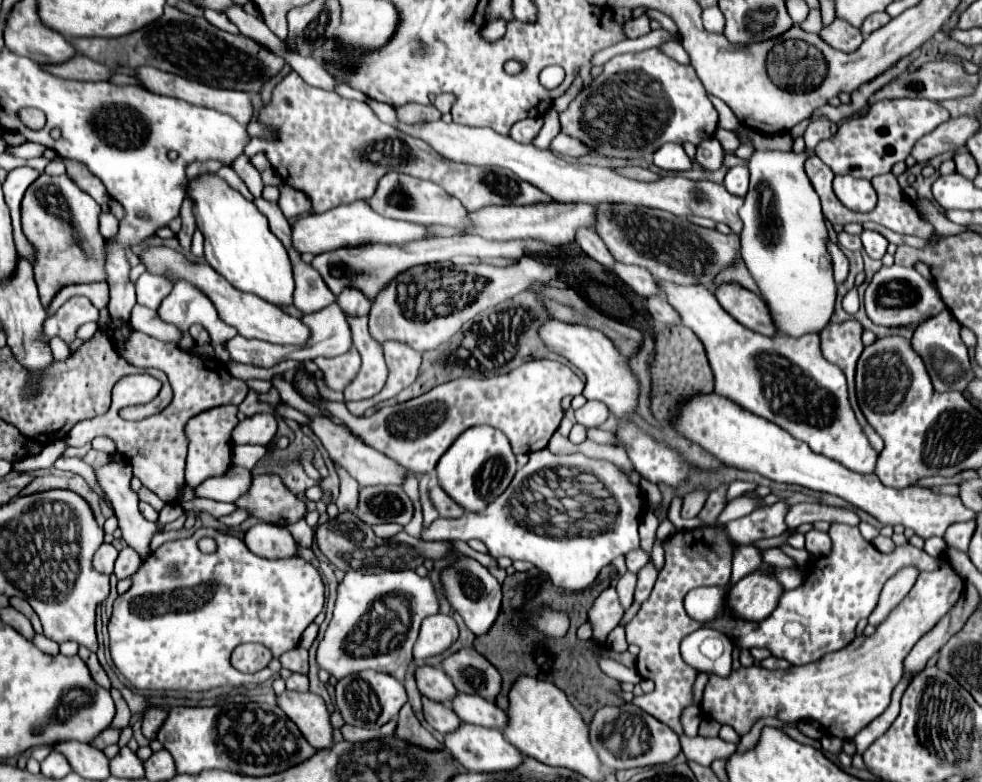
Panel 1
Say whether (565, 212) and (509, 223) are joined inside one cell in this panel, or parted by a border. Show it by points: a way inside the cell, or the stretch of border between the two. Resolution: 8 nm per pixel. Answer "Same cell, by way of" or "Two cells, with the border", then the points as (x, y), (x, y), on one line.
Same cell, by way of (538, 229)

